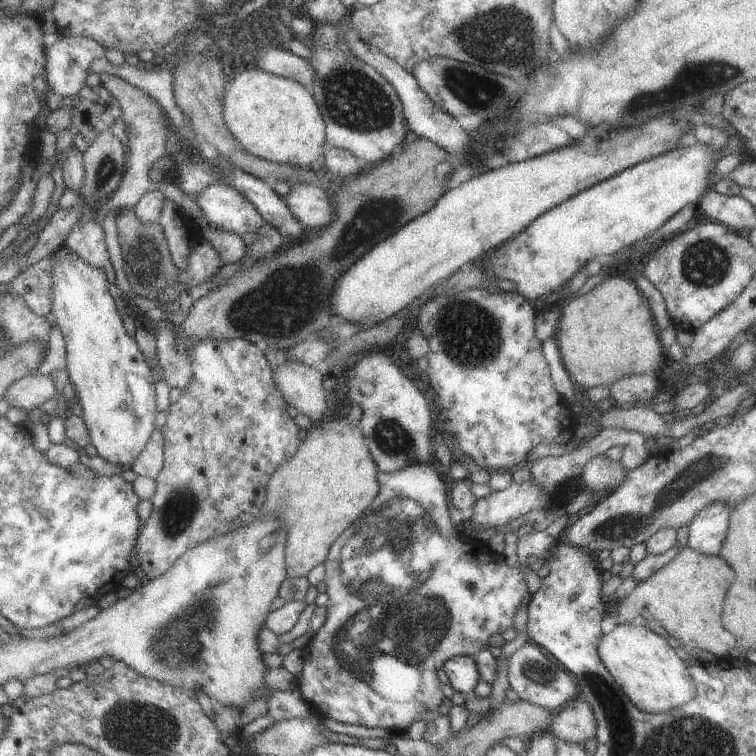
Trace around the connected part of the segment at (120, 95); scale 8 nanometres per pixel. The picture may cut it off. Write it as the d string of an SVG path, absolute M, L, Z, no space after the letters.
M99 74L100 84L103 85L119 103L121 114L120 118L124 124L125 136L127 136L127 148L129 148L129 156L126 158L123 176L116 186L115 190L107 199L107 210L119 212L122 208L132 208L132 206L145 194L152 190L158 190L158 183L151 182L147 173L155 160L167 155L167 116L163 108L157 104L147 92L143 92L141 88L127 84L124 80L117 76L109 76L109 74Z

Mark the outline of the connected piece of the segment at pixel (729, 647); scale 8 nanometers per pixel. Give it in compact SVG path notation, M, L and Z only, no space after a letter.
M689 547L678 549L673 560L636 582L633 590L617 602L617 623L654 621L668 636L679 640L688 652L705 650L717 658L733 654L735 637L720 623L723 598L735 574L718 556L705 556Z

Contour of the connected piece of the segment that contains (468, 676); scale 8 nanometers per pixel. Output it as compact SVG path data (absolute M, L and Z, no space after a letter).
M472 655L453 656L445 660L441 668L447 676L448 685L464 696L469 691L473 691L479 680Z

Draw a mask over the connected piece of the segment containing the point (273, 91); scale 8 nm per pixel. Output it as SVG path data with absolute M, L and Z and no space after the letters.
M247 64L243 72L235 74L224 84L221 110L229 134L254 157L293 167L318 165L325 149L324 122L310 91L298 82Z

